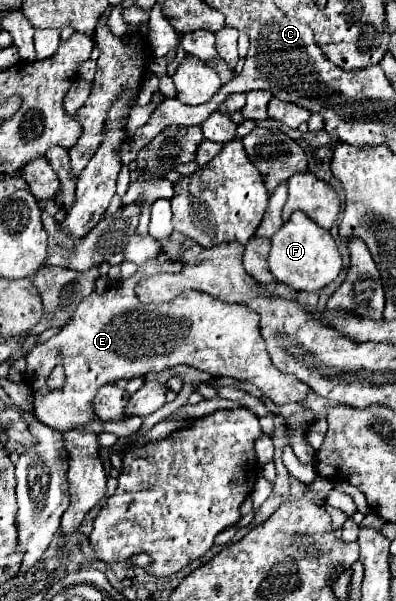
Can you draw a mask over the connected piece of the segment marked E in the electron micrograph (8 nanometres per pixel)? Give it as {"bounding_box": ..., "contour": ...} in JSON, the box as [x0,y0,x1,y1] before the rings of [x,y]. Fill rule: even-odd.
{"bounding_box":[24,259,310,431],"contour":[[[150,259],[146,261],[146,265],[138,267],[138,271],[128,277],[128,279],[120,279],[116,281],[104,295],[92,293],[88,295],[84,301],[80,301],[74,319],[62,327],[56,335],[52,335],[48,341],[38,343],[28,355],[26,355],[26,371],[24,371],[24,383],[32,389],[34,393],[34,415],[38,417],[38,421],[42,421],[44,425],[58,429],[58,431],[68,431],[74,429],[78,425],[88,423],[94,417],[94,409],[92,409],[92,399],[98,391],[98,387],[114,383],[118,379],[134,379],[134,377],[144,377],[150,371],[164,371],[170,369],[174,365],[186,363],[190,367],[196,367],[200,371],[206,371],[214,377],[226,375],[232,379],[244,379],[250,381],[252,385],[256,385],[258,389],[262,389],[262,393],[266,397],[270,397],[276,405],[284,405],[284,403],[292,403],[292,401],[304,401],[310,393],[310,387],[302,381],[298,381],[292,375],[284,375],[280,373],[266,351],[266,343],[260,335],[260,315],[256,315],[252,309],[242,307],[242,303],[224,303],[204,291],[184,291],[180,297],[172,299],[170,303],[164,305],[144,305],[138,301],[134,287],[136,283],[146,277],[146,275],[154,275],[154,273],[178,273],[180,271],[180,263],[178,261],[162,261],[162,259]],[[62,365],[66,371],[66,383],[62,389],[58,391],[48,391],[46,387],[46,379],[50,375],[50,371]]]}

